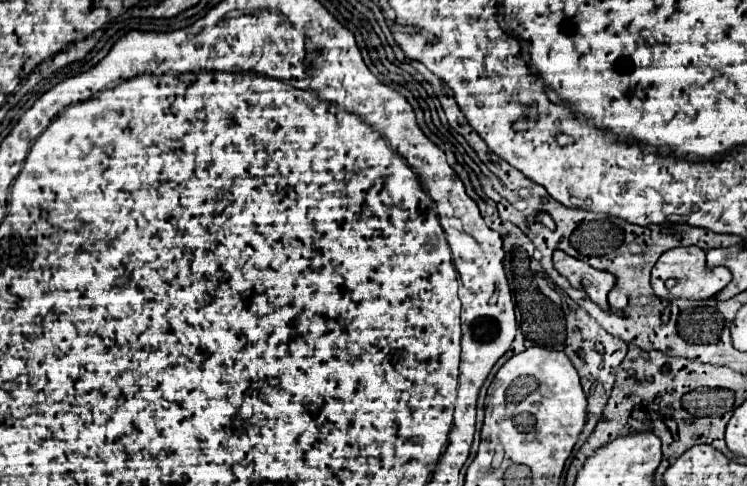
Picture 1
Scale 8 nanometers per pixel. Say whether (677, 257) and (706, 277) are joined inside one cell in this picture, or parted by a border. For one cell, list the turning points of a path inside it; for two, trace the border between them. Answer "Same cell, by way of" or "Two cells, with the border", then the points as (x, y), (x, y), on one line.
Same cell, by way of (692, 266)

